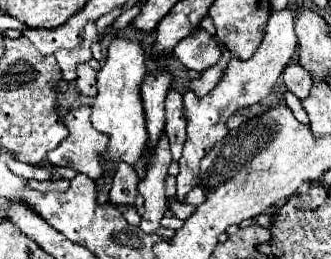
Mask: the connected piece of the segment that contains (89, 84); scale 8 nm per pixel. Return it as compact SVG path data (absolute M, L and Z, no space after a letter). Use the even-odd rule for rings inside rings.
M81 63L77 65L77 91L85 97L95 97L97 95L97 79L95 79L95 71L89 67L89 63Z

